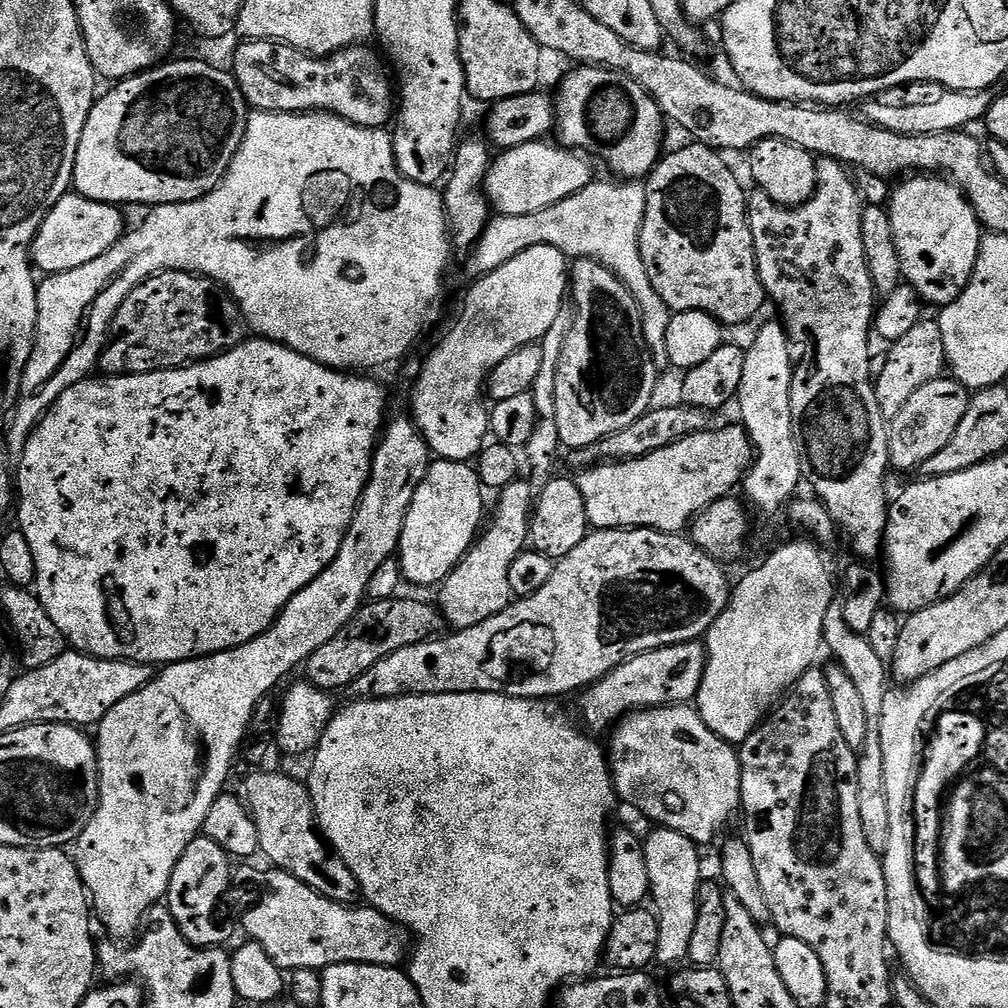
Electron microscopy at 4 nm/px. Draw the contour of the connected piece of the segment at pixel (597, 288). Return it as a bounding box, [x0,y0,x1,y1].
[556,259,658,450]

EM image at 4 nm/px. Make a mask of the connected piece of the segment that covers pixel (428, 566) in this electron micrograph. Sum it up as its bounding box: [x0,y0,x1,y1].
[398,459,486,585]

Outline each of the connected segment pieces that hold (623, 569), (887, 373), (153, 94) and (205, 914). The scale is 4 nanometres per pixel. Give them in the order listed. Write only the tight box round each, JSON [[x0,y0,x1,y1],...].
[[350,528,730,701],[875,318,946,422],[72,60,250,206],[166,834,233,948]]

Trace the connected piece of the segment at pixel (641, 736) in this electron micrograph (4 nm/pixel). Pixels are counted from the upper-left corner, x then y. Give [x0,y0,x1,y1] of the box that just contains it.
[606,703,742,846]

